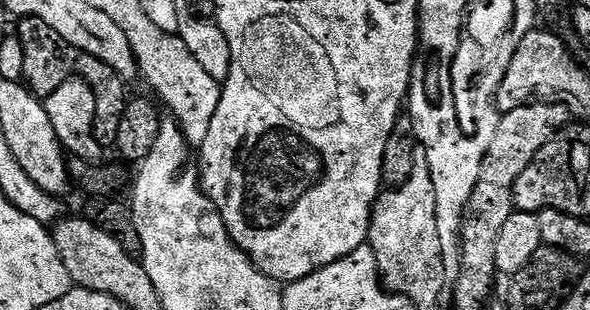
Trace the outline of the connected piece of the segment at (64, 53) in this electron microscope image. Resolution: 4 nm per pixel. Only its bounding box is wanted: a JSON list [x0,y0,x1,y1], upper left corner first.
[16,18,128,148]

